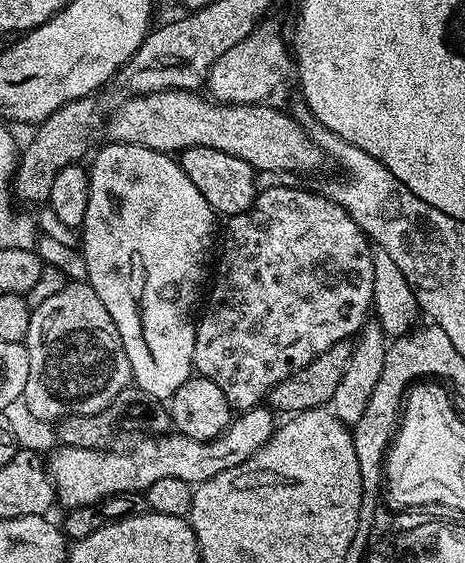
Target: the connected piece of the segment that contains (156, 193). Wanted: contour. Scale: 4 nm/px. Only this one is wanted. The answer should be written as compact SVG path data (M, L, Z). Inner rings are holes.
M106 142L93 156L94 161L88 164L88 210L80 229L80 253L87 264L87 281L104 302L104 310L112 314L112 322L116 322L133 383L151 400L166 402L192 375L196 320L190 317L190 311L198 296L202 263L214 240L216 213L204 194L192 186L192 178L173 155L135 144Z

